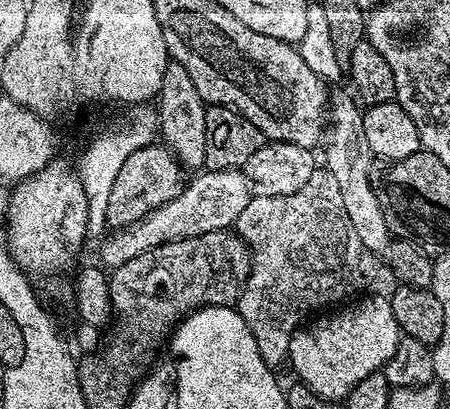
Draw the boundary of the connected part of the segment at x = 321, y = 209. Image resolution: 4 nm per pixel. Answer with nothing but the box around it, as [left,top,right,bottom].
[235,168,380,368]

